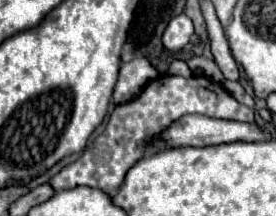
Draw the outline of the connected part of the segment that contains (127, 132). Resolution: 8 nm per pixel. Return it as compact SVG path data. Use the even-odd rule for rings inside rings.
M177 75L157 77L151 83L147 83L141 95L137 95L131 103L123 103L113 109L105 133L99 135L95 143L73 165L67 165L61 173L57 173L51 179L53 189L61 191L75 187L95 187L113 195L123 185L127 171L145 155L149 141L155 141L159 133L165 131L173 121L189 113L201 113L207 117L245 123L253 123L255 117L253 109L233 99L221 83L215 83L205 75L193 75L187 79Z

